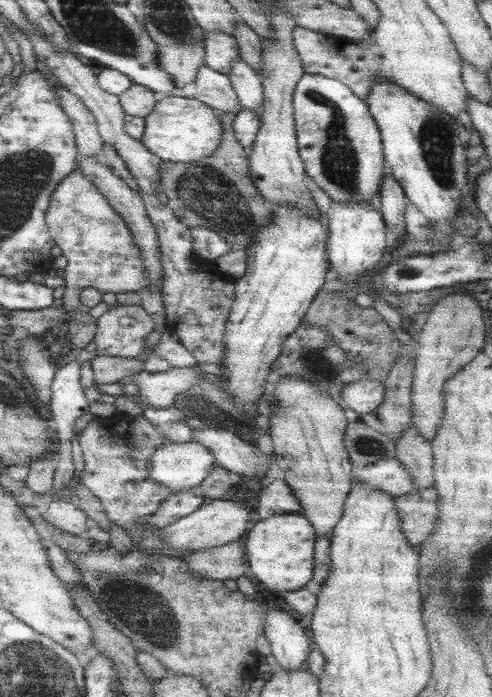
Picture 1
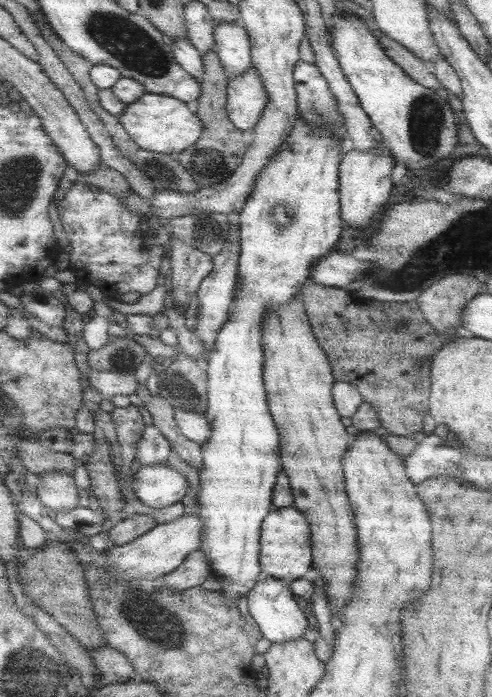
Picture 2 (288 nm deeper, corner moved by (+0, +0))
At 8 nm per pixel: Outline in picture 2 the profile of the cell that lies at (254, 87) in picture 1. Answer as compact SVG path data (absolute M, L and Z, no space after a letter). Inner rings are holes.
M219 24L215 26L215 48L221 68L227 74L227 80L243 76L251 68L251 44L249 36L237 24Z

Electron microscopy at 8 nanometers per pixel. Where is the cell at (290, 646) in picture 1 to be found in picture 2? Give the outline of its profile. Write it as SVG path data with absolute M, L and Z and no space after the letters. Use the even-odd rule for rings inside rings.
M259 578L257 584L247 592L247 606L249 606L249 616L253 618L255 626L259 628L261 636L271 642L271 644L287 644L291 640L297 640L305 634L307 622L303 612L299 610L299 606L293 600L291 590L287 588L287 582L275 580L275 578Z

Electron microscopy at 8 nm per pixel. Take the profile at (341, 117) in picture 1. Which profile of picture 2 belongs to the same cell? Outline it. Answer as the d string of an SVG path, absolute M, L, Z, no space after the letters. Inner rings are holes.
M297 62L293 68L293 82L299 120L307 122L307 126L313 130L329 132L341 146L347 136L345 120L337 108L337 100L327 80L319 74L315 64Z

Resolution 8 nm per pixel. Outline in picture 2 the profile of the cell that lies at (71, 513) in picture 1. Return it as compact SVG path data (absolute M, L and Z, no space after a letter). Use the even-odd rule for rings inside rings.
M49 472L49 474L39 476L39 480L35 484L35 492L37 492L39 502L51 514L69 512L79 502L77 488L73 484L73 476L67 476L67 474Z

